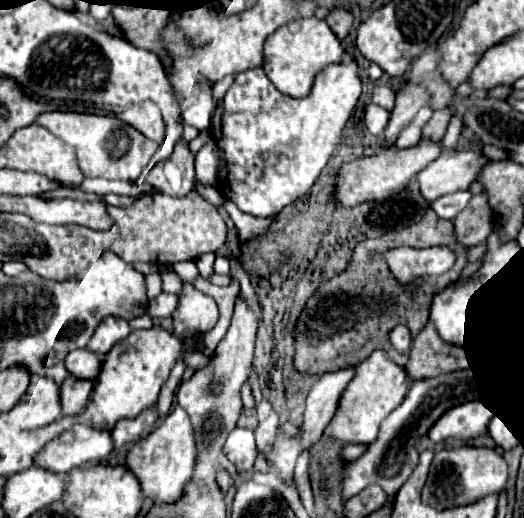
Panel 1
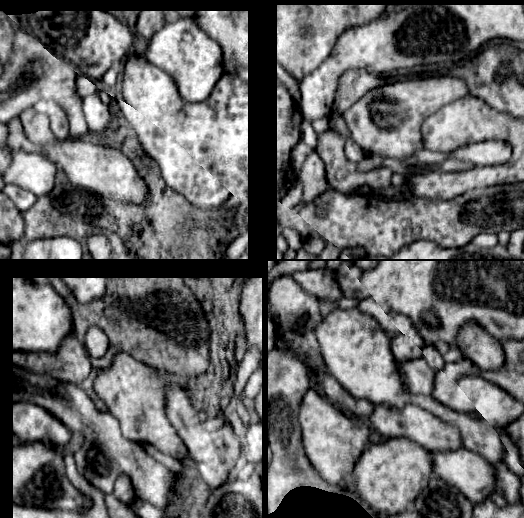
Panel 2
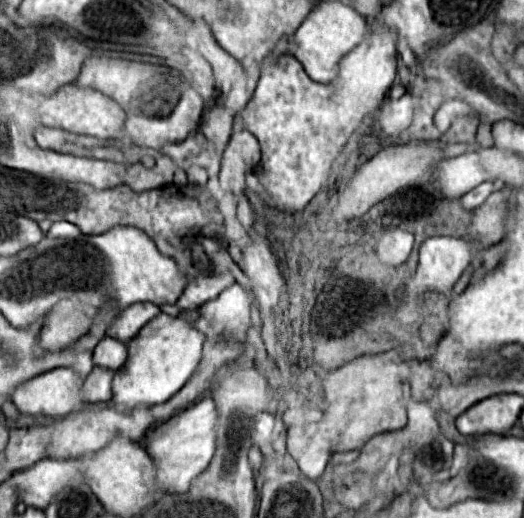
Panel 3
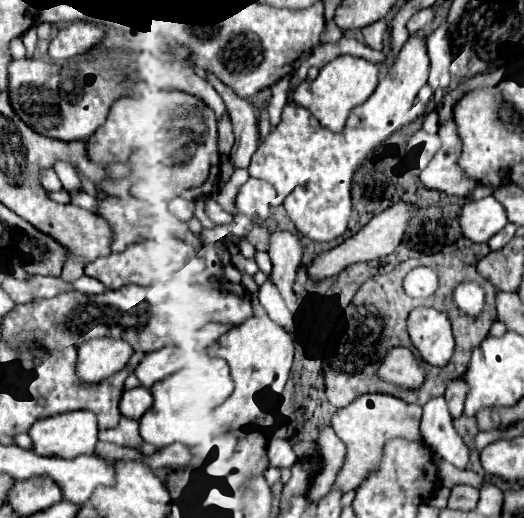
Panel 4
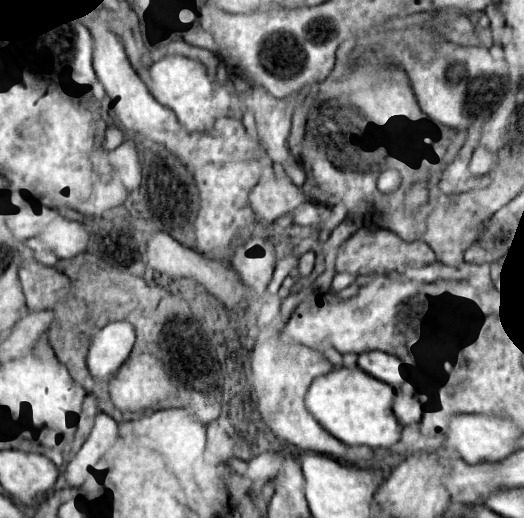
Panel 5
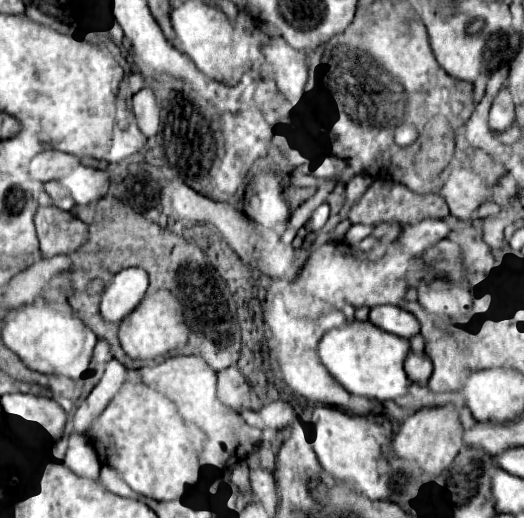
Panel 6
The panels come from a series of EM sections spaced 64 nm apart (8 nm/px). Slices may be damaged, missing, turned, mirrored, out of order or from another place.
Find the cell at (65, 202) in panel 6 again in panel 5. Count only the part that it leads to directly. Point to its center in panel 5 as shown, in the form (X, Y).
(41, 252)

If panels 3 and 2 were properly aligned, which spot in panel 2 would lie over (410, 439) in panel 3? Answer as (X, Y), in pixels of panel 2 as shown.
(117, 449)

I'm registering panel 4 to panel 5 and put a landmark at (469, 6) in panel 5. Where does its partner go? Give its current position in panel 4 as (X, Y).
(58, 18)

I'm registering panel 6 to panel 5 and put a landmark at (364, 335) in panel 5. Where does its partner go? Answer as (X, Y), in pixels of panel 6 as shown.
(376, 288)

